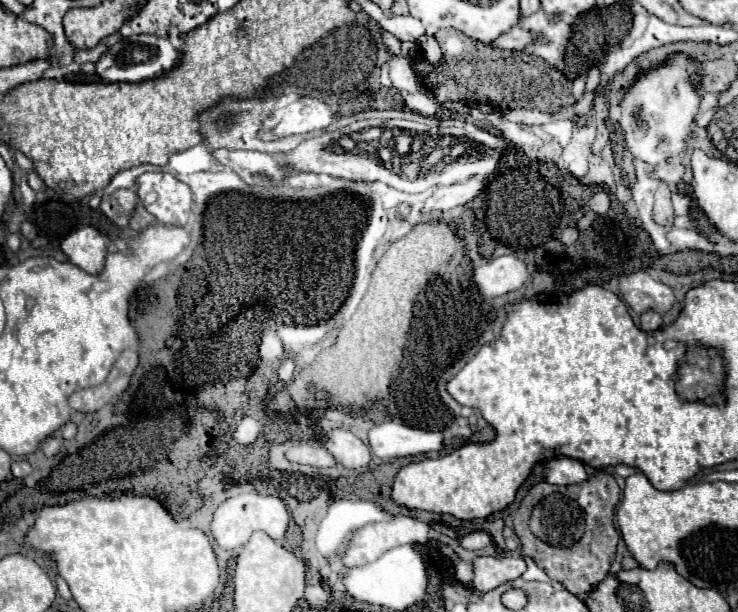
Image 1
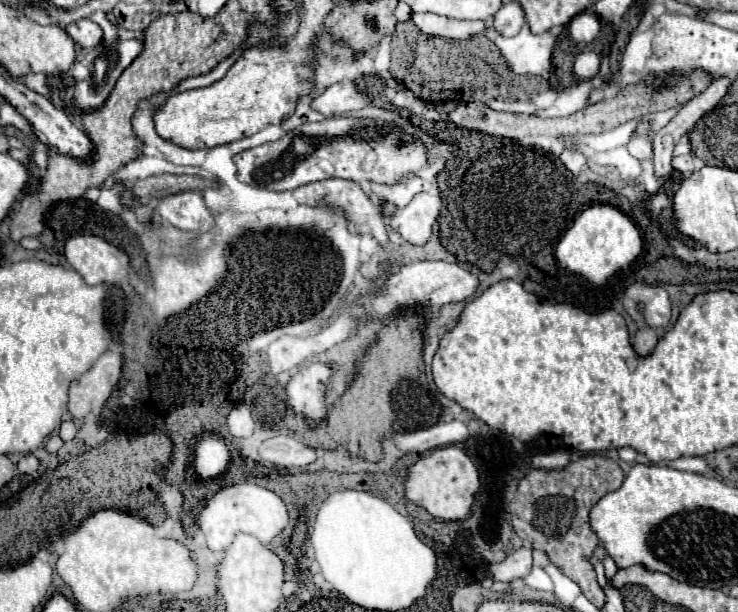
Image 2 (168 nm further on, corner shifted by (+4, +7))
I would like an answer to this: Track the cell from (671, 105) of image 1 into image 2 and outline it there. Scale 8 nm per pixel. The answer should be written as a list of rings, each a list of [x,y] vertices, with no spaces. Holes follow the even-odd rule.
[[[640,121],[632,139],[630,139],[630,143],[628,143],[628,151],[638,159],[650,159],[652,157],[650,129],[652,129],[650,121]]]

